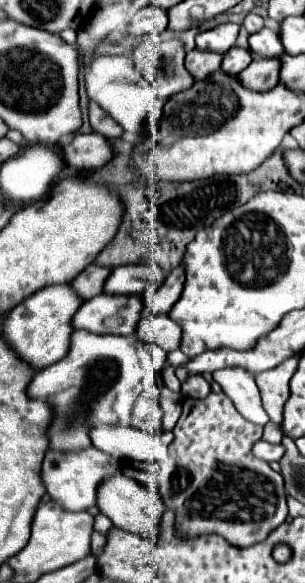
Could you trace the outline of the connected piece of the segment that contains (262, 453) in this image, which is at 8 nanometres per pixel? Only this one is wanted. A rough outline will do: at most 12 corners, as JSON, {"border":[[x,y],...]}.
{"border":[[259,440],[253,454],[265,462],[279,462],[283,444]]}

